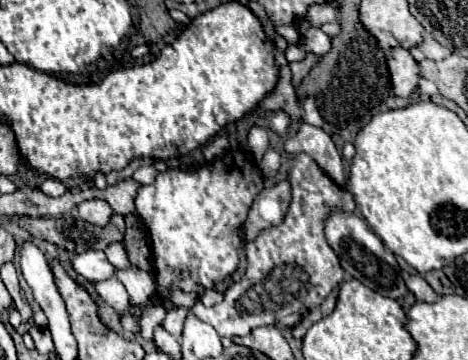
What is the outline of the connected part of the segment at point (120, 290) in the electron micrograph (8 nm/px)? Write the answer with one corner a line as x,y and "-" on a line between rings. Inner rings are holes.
107,279
107,281
99,281
95,283
99,295
119,313
123,313
129,307
129,295
123,287
123,283
119,279

